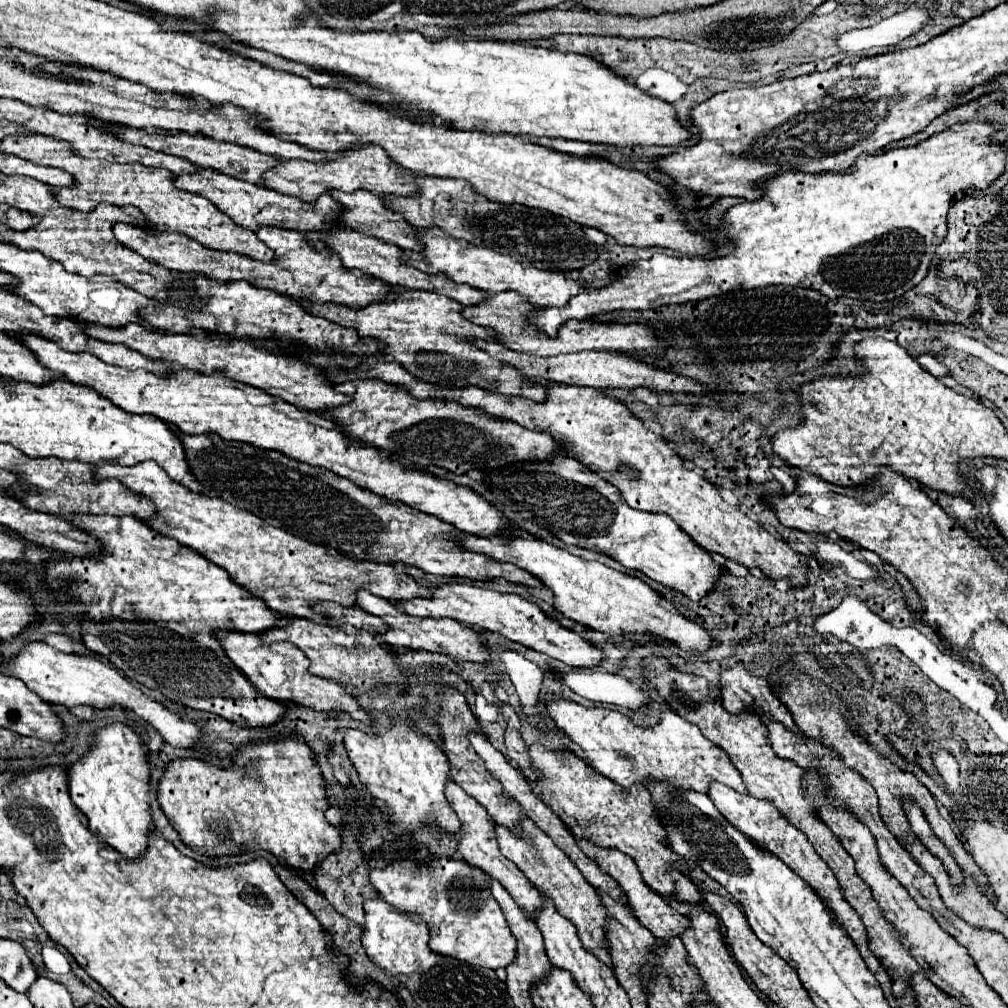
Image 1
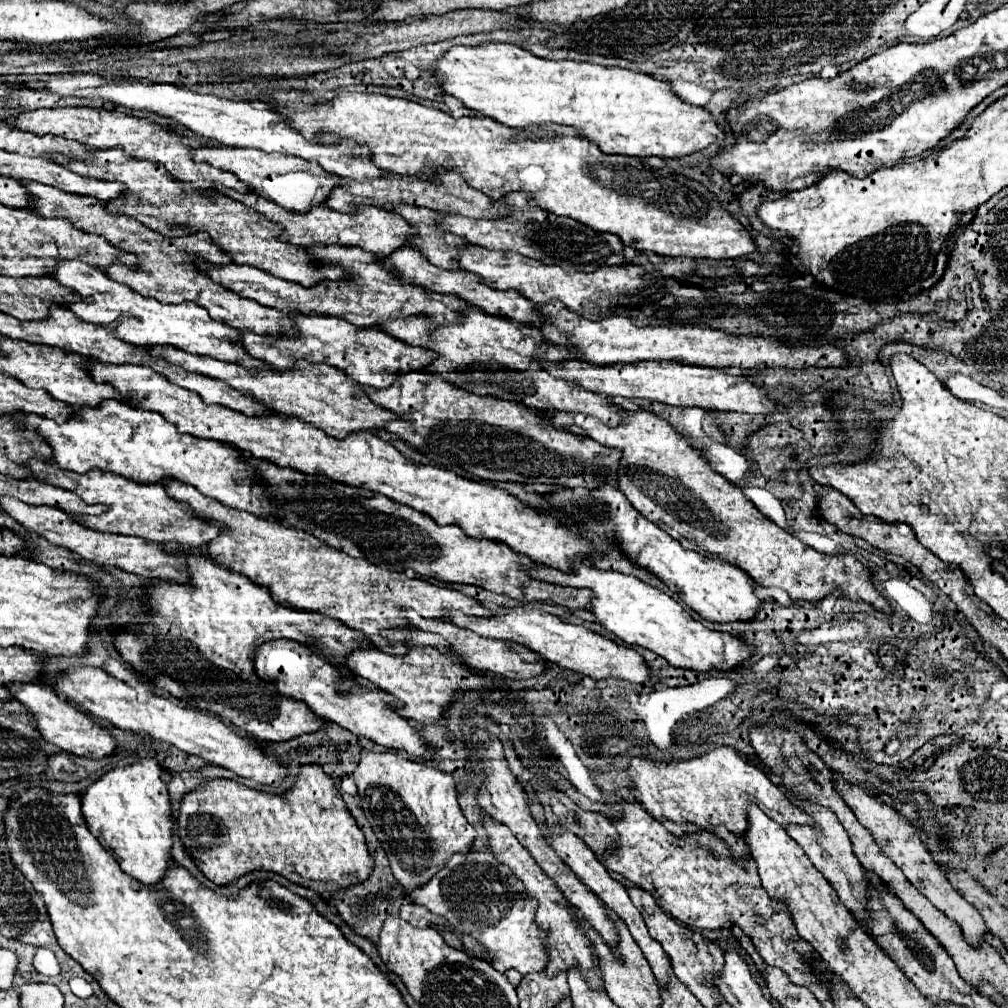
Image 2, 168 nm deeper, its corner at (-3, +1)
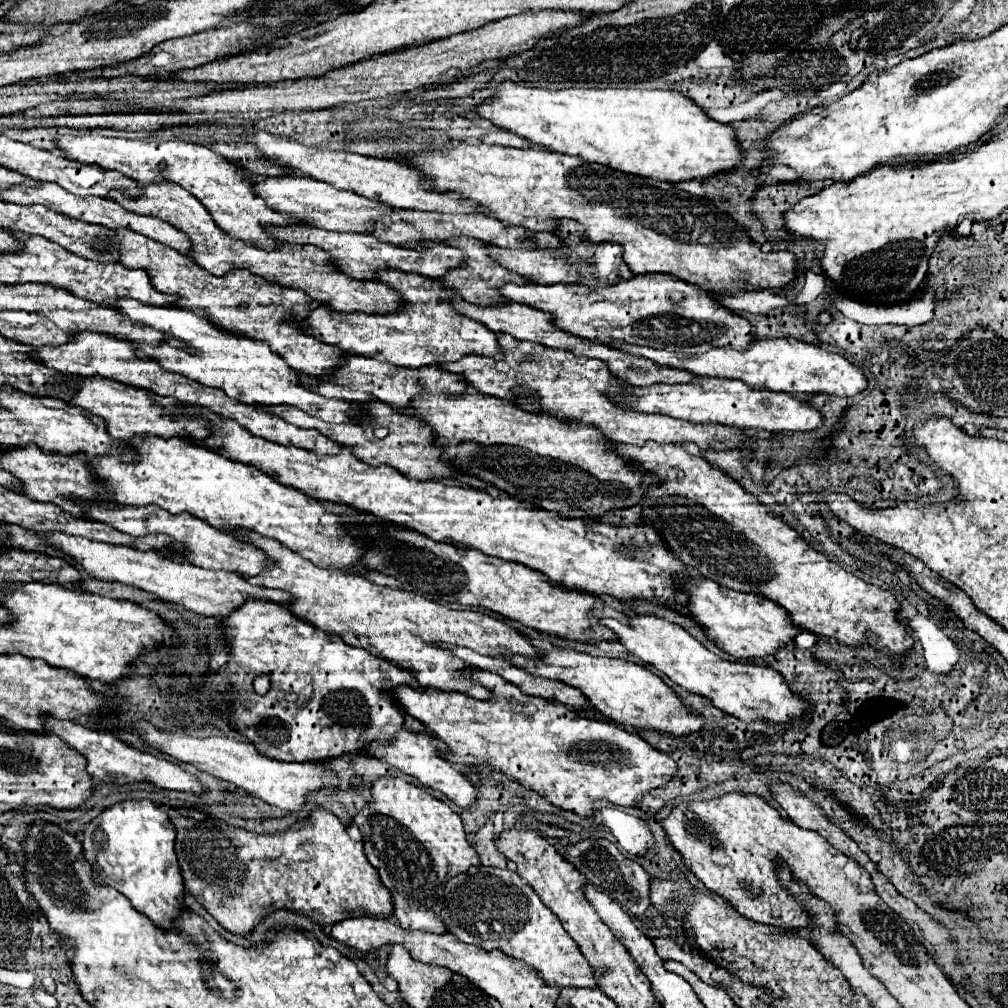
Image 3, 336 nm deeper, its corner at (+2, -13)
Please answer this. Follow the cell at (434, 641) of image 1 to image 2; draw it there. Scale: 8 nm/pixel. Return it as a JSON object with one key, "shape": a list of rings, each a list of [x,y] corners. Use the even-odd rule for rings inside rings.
{"shape":[[[405,610],[405,616],[411,620],[411,626],[425,630],[425,632],[435,632],[441,634],[445,640],[449,640],[453,644],[453,652],[465,660],[471,668],[475,670],[483,670],[483,672],[491,672],[495,676],[501,678],[511,678],[511,680],[523,680],[523,678],[533,678],[545,672],[547,668],[547,660],[543,660],[541,656],[537,656],[533,650],[515,644],[515,642],[503,642],[503,640],[491,640],[491,638],[483,638],[467,628],[459,628],[451,622],[445,620],[427,620],[419,614],[415,614],[415,610]]]}

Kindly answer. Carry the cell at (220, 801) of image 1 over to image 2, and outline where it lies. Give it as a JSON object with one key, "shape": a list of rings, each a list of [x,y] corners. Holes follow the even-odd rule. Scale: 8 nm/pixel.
{"shape":[[[315,764],[301,766],[293,790],[289,790],[283,796],[251,790],[247,786],[223,778],[207,782],[205,786],[185,794],[179,808],[177,824],[179,824],[179,838],[187,854],[195,860],[197,868],[205,874],[205,878],[209,878],[217,886],[229,886],[237,882],[241,876],[257,870],[275,872],[289,880],[289,866],[291,866],[303,878],[291,882],[307,886],[317,894],[339,892],[349,886],[365,882],[375,866],[367,850],[365,836],[359,830],[355,818],[349,814],[333,780],[323,772],[321,766]]]}

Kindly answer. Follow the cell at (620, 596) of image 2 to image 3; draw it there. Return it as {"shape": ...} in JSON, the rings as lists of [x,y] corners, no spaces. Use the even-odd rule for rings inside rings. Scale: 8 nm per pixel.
{"shape":[[[628,614],[628,622],[616,622],[616,640],[632,654],[644,660],[654,670],[666,674],[674,684],[688,692],[706,696],[716,708],[744,720],[768,720],[768,722],[790,722],[800,720],[808,712],[808,702],[790,692],[784,678],[762,664],[754,662],[730,662],[722,660],[708,648],[704,648],[694,636],[682,626],[672,624],[654,614]]]}

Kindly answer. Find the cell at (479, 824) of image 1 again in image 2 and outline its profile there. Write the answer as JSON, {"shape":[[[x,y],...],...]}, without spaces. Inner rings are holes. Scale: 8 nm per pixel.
{"shape":[[[483,816],[483,820],[485,820],[485,830],[489,834],[489,850],[497,856],[499,862],[507,864],[515,872],[515,876],[523,880],[527,892],[539,900],[537,924],[543,930],[547,930],[547,934],[549,934],[547,936],[547,940],[549,940],[549,944],[547,944],[547,950],[549,950],[547,974],[557,974],[559,970],[567,972],[567,966],[579,966],[579,968],[583,968],[583,974],[587,974],[587,982],[591,982],[591,986],[599,986],[599,990],[605,990],[603,976],[599,974],[599,958],[595,958],[595,950],[593,950],[587,934],[583,934],[583,930],[579,930],[579,922],[575,922],[575,914],[571,914],[563,892],[539,868],[535,858],[519,844],[519,840],[511,834],[511,830],[507,826],[493,822],[489,816]]]}

